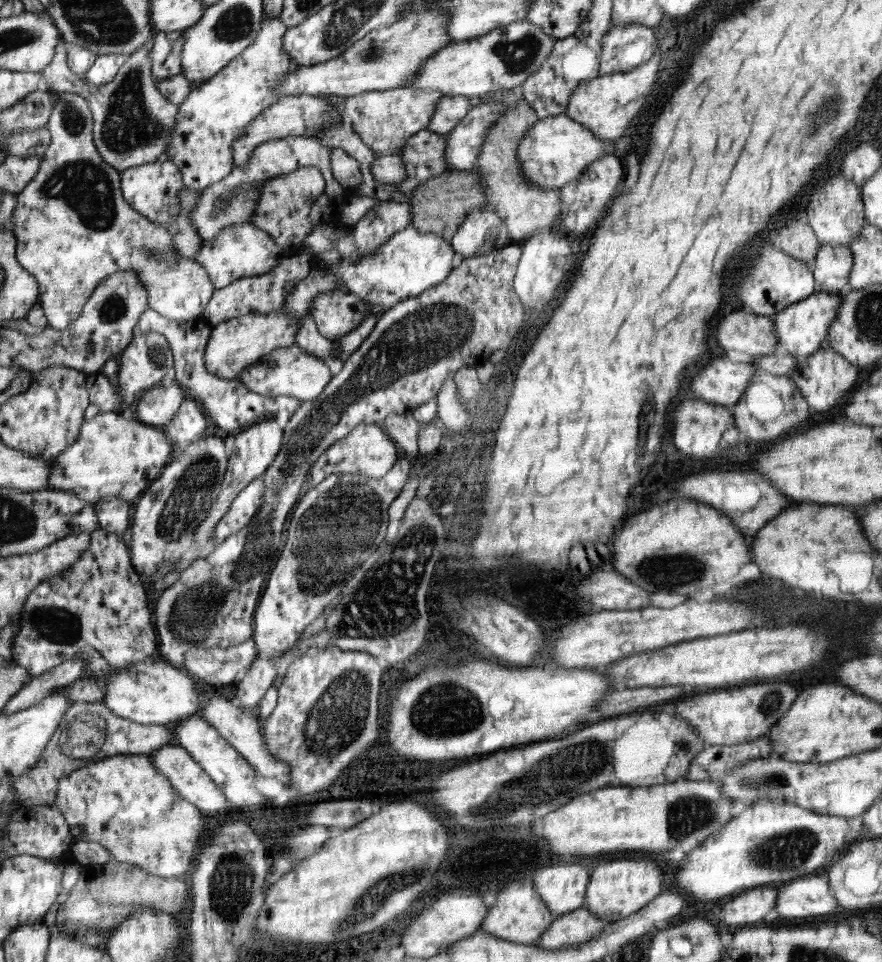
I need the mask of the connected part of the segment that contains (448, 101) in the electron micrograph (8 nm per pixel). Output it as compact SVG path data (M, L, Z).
M443 96L431 120L429 129L438 134L448 134L471 112L473 104L464 96Z

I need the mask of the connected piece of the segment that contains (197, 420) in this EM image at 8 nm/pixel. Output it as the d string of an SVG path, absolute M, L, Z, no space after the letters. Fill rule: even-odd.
M189 398L180 407L180 412L175 418L164 427L164 432L175 448L184 447L202 438L206 425L208 425L206 412L196 401Z

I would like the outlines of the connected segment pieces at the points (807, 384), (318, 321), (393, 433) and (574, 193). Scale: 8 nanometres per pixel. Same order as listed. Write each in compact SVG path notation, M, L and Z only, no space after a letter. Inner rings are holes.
M820 348L810 357L798 357L797 364L788 376L796 383L812 412L824 412L834 408L834 406L840 406L846 401L848 395L856 388L858 370L857 366L852 365L840 354L833 352L831 349Z
M335 290L315 297L310 316L319 333L336 342L361 325L368 317L368 306L363 298Z
M411 412L392 413L384 418L381 428L391 436L402 451L411 458L420 454L418 452L417 437L420 423L414 419Z
M614 154L604 155L604 158L596 159L591 166L584 168L578 178L567 182L561 189L563 200L563 210L561 214L562 227L566 232L580 237L586 230L590 230L596 220L603 220L606 214L606 206L618 192L618 184L624 178L622 162L618 162L618 157ZM590 226L590 228L588 228Z

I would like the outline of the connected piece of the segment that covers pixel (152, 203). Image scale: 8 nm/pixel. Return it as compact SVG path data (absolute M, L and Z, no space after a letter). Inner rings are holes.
M168 158L145 164L140 167L128 168L122 172L123 196L131 204L148 217L151 221L159 222L166 226L180 210L180 190L183 188L183 172L178 165Z

